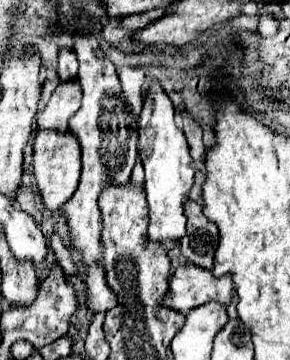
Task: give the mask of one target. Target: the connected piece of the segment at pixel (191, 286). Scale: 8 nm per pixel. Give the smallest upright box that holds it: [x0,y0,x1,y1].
[163,266,231,312]

